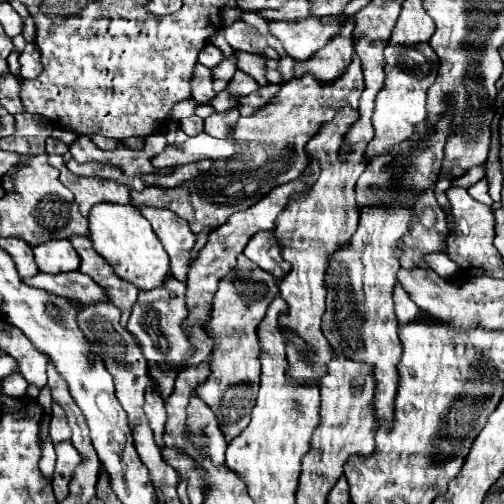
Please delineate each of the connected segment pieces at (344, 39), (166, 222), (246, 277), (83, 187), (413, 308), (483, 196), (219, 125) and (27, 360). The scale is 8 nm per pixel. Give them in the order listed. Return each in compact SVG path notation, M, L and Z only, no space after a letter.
M346 19L340 35L336 35L320 51L316 51L312 59L296 65L294 77L298 79L304 75L312 75L320 83L332 83L332 79L336 79L336 75L342 75L344 67L352 61L355 53L352 31L354 23L352 19Z
M140 207L140 213L150 221L154 233L158 235L164 251L170 257L170 271L178 281L186 281L190 269L190 249L194 247L194 233L188 223L168 209Z
M244 255L238 257L238 265L222 281L212 301L212 313L206 323L206 333L212 339L214 359L210 361L208 379L196 387L200 397L220 419L220 431L230 443L250 423L250 411L256 403L260 385L260 359L258 359L258 335L256 327L264 319L268 303L276 295L276 279L248 261Z
M50 155L50 165L60 171L62 185L74 193L80 213L84 217L88 217L90 209L102 201L130 203L130 187L128 185L116 183L112 179L96 179L96 177L76 175L76 173L68 171L68 167L60 155Z
M396 283L394 287L394 305L396 305L396 317L400 325L406 325L414 319L420 319L420 315L424 313L412 299L410 295L404 291L404 287L400 283Z
M482 179L482 181L478 181L476 185L472 185L472 187L468 189L468 193L470 193L474 199L478 199L480 203L486 203L486 205L492 205L492 203L494 203L492 197L490 197L490 193L488 193L488 179Z
M230 109L224 113L212 113L210 117L204 119L204 133L216 137L216 139L226 139L226 135L232 131L232 125L240 117L238 109Z
M34 347L34 357L20 355L20 357L14 357L14 359L18 359L20 373L24 375L24 379L30 385L36 385L38 389L42 389L46 385L46 365L48 365L48 357L44 353L40 353Z

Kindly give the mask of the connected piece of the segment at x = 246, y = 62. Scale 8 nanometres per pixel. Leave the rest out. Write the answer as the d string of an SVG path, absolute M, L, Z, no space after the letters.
M234 51L236 55L236 67L242 69L246 75L252 75L262 87L268 85L268 81L264 79L264 57L262 55L252 55L252 53L240 53Z

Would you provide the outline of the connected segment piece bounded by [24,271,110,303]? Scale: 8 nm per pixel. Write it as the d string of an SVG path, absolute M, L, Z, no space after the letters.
M70 271L64 275L40 273L40 275L34 275L34 277L24 279L24 281L32 287L44 289L44 291L60 295L60 297L66 297L74 303L98 303L100 299L110 301L108 295L104 295L104 289L80 271Z

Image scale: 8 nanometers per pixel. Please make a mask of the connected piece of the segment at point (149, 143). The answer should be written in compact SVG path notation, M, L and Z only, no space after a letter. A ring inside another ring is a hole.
M150 135L150 137L146 137L146 147L144 147L144 151L156 155L156 153L164 151L164 145L168 145L164 135ZM160 143L162 143L162 145L160 145Z

